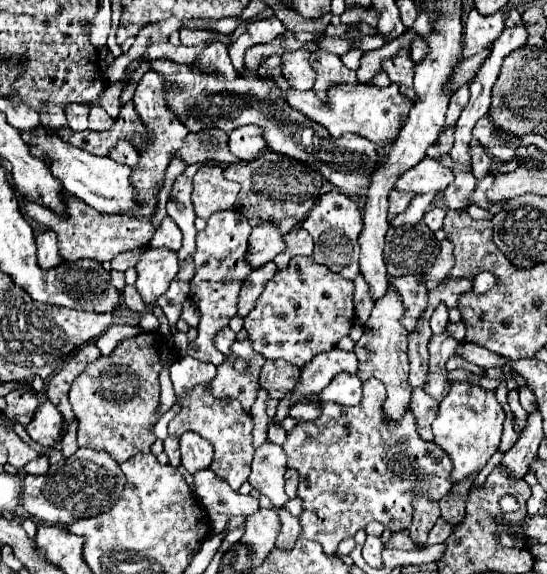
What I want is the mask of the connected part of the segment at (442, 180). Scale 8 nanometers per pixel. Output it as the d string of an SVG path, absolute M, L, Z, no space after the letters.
M426 156L420 164L416 164L414 168L406 170L406 174L402 174L402 180L396 182L396 188L416 194L426 194L426 192L440 194L452 182L454 182L454 172L442 166L440 160Z

